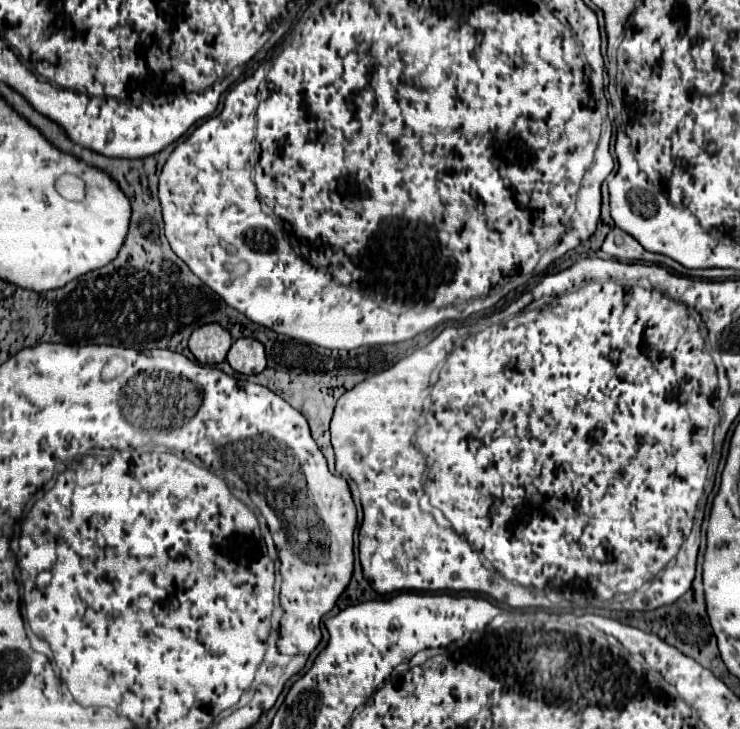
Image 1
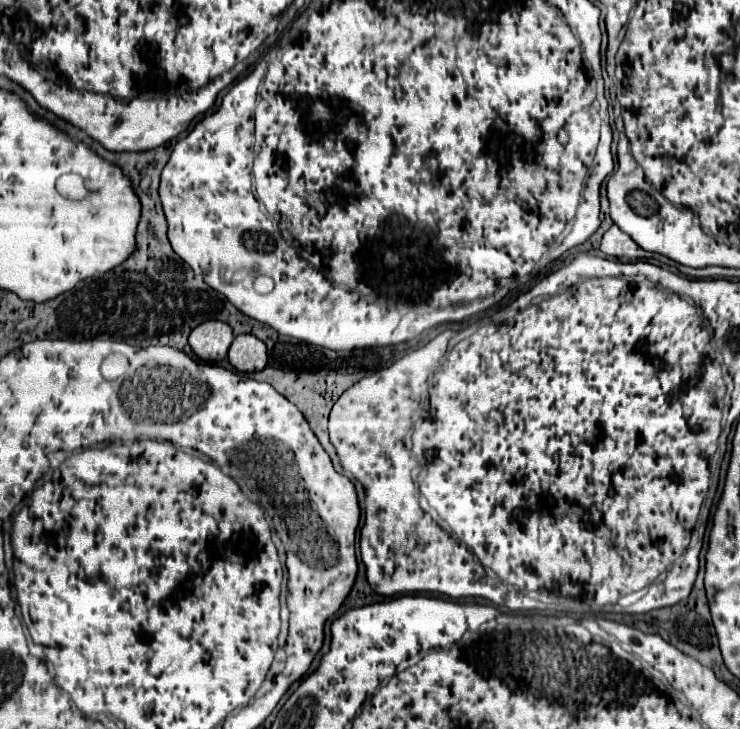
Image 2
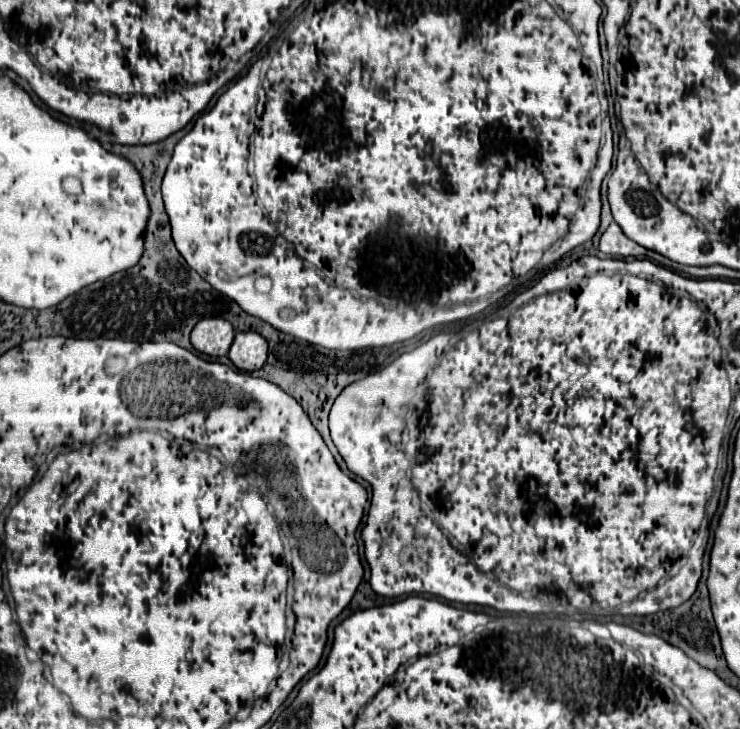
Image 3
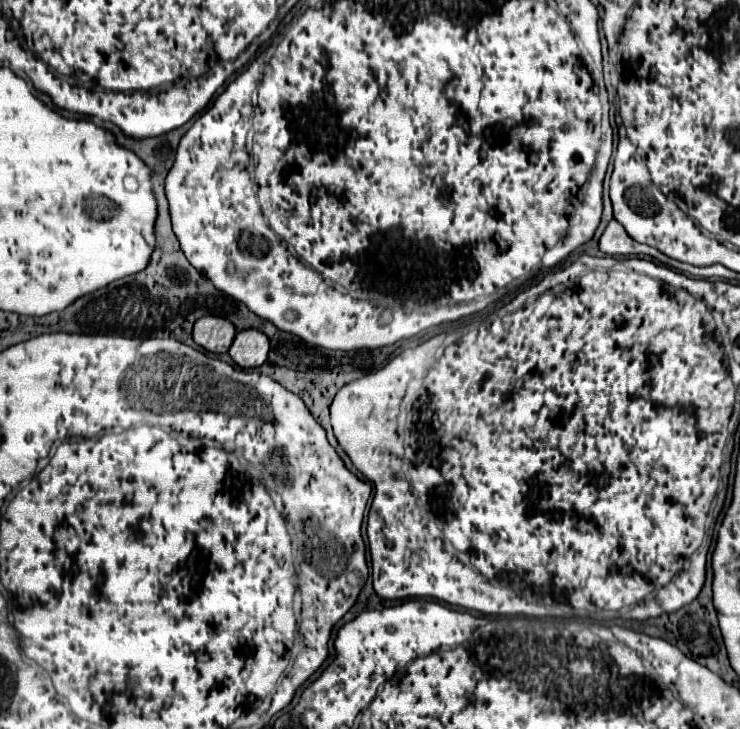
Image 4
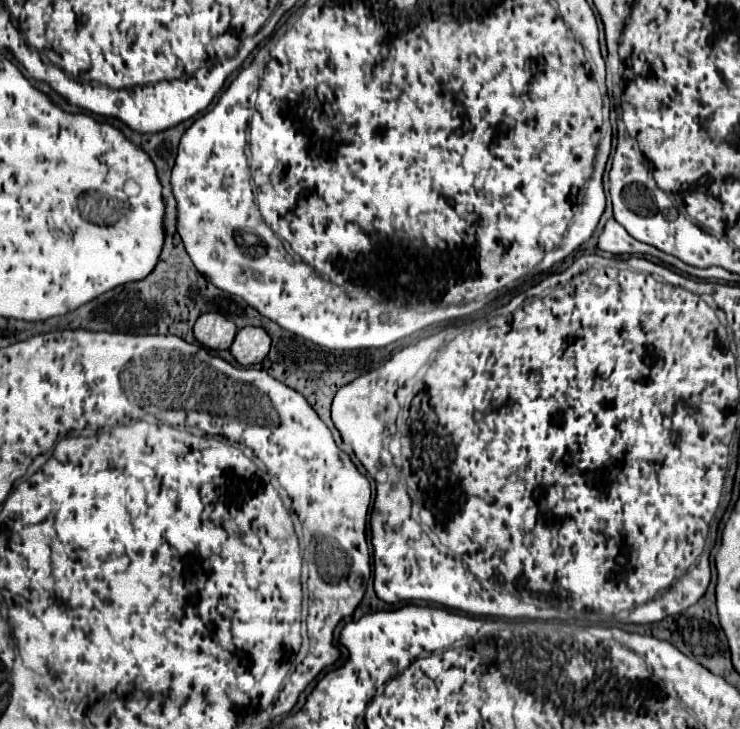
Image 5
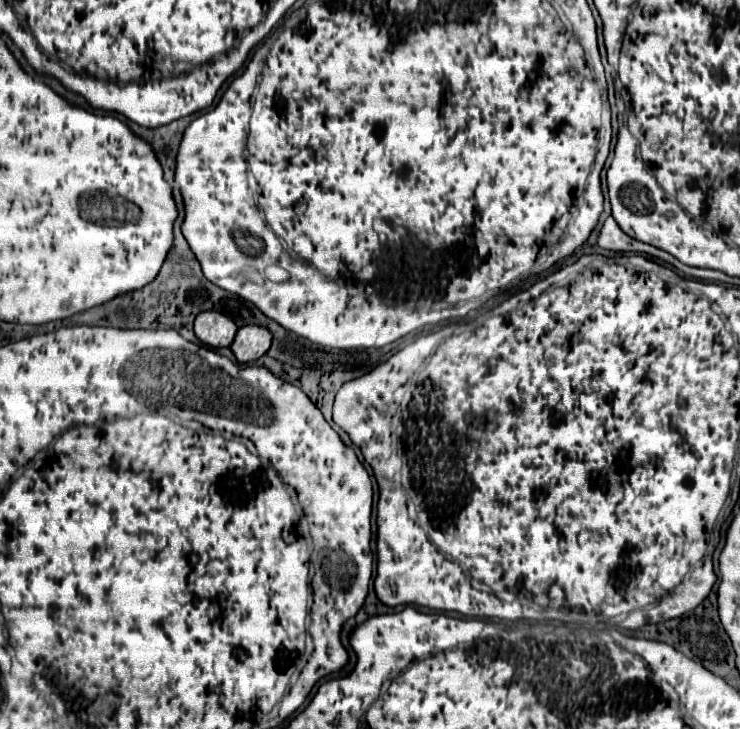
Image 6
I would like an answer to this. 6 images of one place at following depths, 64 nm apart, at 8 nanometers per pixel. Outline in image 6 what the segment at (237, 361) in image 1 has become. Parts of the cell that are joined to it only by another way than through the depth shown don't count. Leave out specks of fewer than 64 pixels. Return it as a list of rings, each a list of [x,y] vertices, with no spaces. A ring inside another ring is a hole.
[[[244,326],[238,330],[230,348],[240,364],[250,364],[268,352],[270,342],[272,342],[272,334],[266,328]]]

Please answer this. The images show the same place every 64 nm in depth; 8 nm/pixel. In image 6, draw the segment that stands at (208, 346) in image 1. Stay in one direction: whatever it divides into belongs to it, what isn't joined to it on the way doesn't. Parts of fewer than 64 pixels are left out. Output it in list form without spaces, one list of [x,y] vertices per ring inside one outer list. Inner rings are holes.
[[[200,312],[200,316],[196,316],[194,320],[194,334],[198,336],[198,340],[206,346],[212,348],[222,348],[222,346],[230,346],[234,336],[236,336],[238,326],[224,314],[220,312]]]

